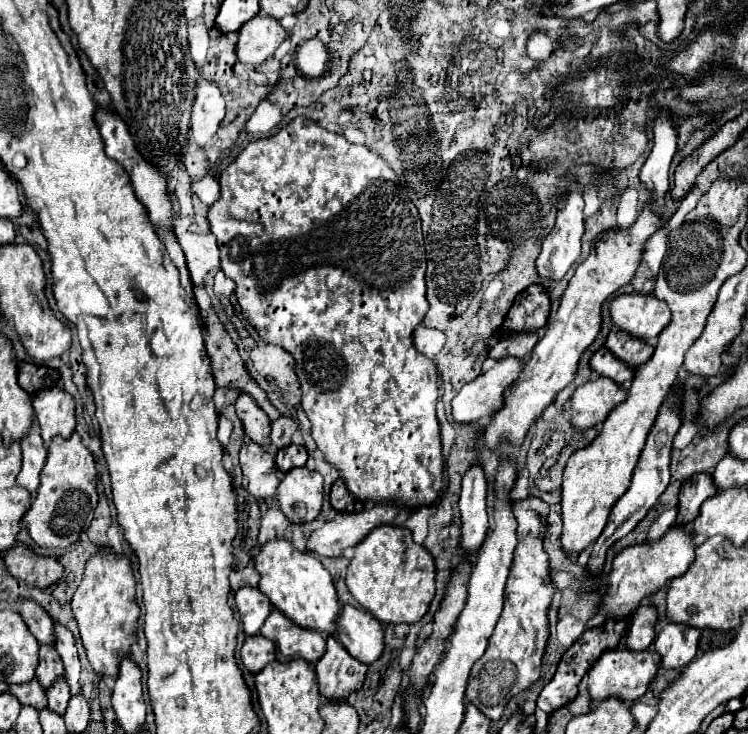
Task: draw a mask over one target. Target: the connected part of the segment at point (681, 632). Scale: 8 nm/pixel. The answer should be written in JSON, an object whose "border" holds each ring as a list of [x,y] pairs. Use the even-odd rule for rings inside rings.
{"border":[[[668,623],[656,635],[654,641],[654,651],[660,655],[660,667],[664,669],[686,667],[698,651],[698,639],[700,639],[698,629]]]}

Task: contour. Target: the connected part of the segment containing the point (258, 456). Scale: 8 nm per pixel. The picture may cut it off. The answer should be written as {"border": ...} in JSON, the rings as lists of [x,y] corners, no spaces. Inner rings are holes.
{"border":[[[246,441],[240,449],[240,467],[248,481],[246,489],[252,497],[272,497],[280,483],[274,455],[266,453],[260,445]]]}

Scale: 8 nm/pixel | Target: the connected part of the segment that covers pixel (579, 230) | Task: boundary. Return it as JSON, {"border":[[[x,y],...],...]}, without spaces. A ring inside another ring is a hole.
{"border":[[[572,185],[572,191],[564,203],[562,209],[558,209],[556,215],[556,225],[550,231],[550,235],[542,241],[542,251],[536,259],[536,273],[542,279],[554,279],[560,281],[566,271],[570,269],[572,263],[576,263],[576,259],[580,257],[580,239],[584,233],[584,217],[582,217],[582,209],[584,209],[584,201],[582,201],[582,193],[578,189],[578,185]]]}

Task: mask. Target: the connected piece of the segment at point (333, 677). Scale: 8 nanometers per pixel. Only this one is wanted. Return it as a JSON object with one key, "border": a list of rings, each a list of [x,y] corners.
{"border":[[[334,635],[326,639],[326,653],[316,663],[316,675],[320,693],[328,699],[344,699],[348,693],[360,689],[364,675],[368,671],[366,663],[352,659],[348,651],[340,649],[340,643]]]}

